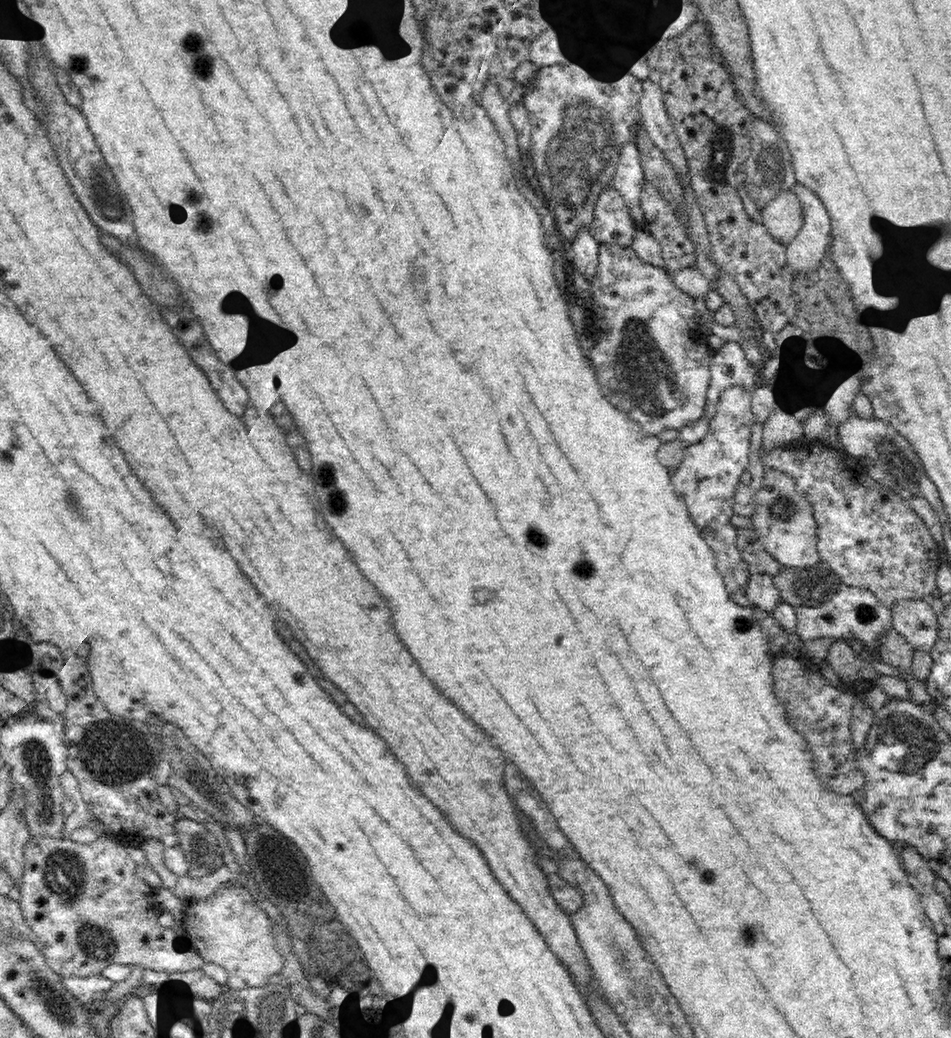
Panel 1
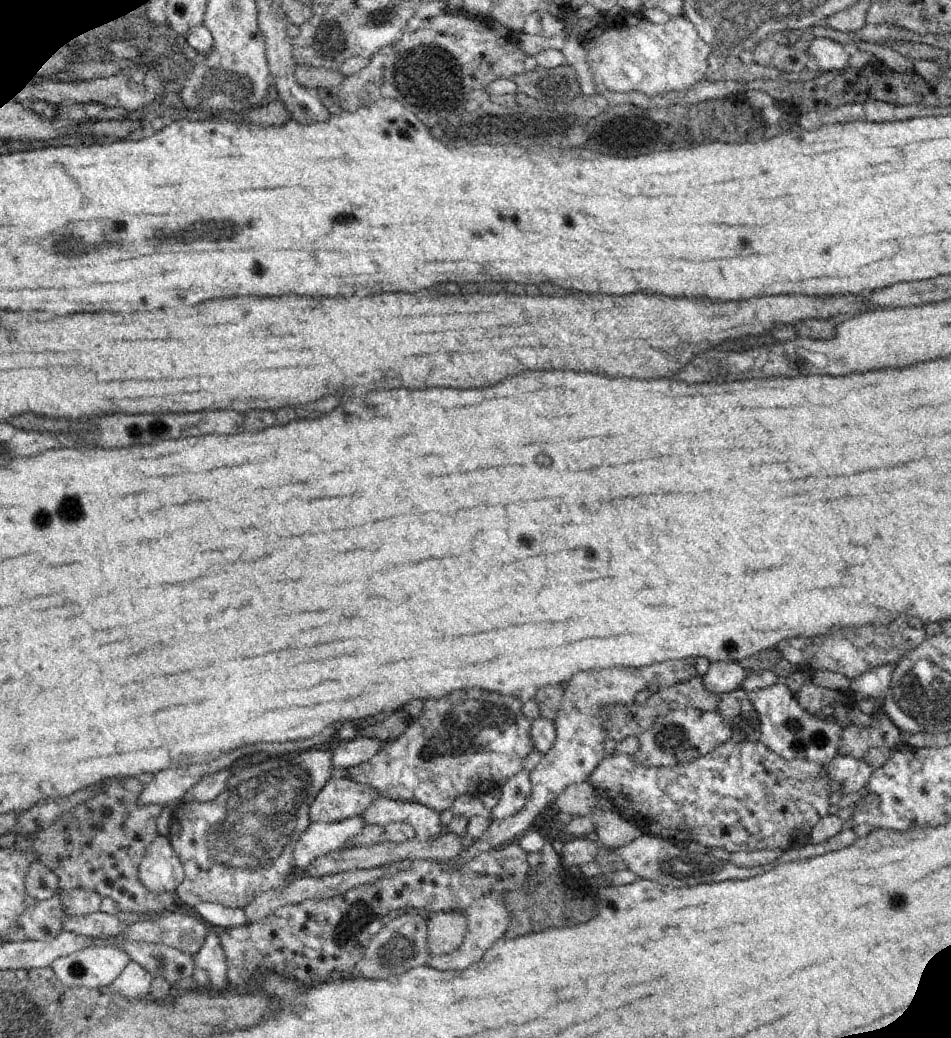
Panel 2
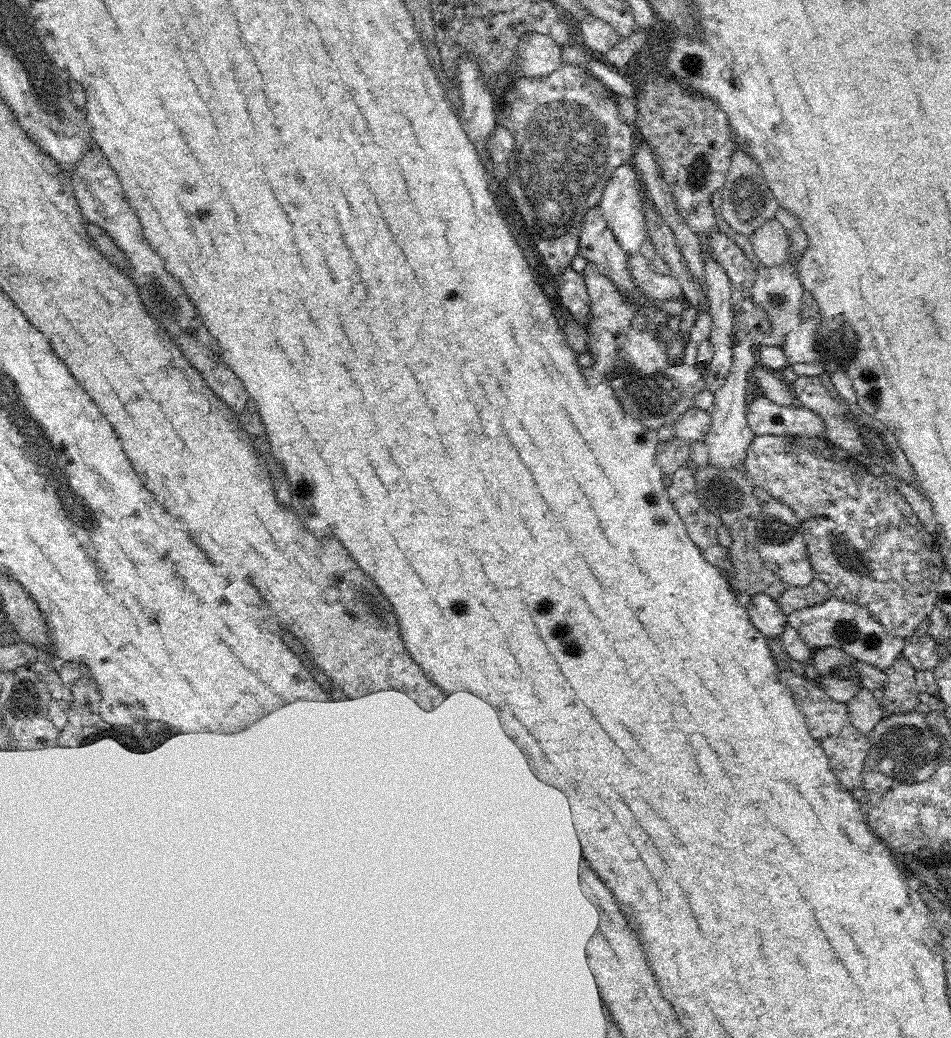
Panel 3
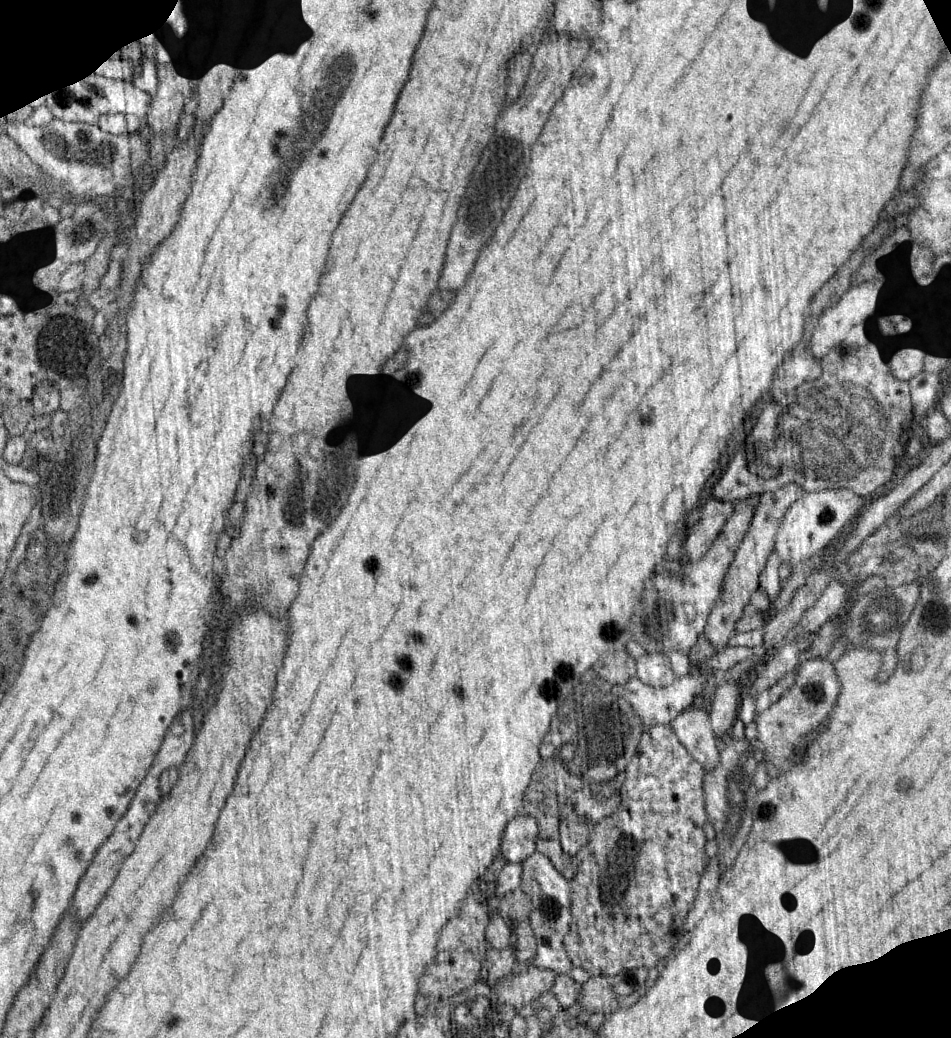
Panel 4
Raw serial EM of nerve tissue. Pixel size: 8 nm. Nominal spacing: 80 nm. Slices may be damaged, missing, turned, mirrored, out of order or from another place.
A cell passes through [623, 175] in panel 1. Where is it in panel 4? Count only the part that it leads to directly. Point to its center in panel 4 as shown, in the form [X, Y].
[815, 520]

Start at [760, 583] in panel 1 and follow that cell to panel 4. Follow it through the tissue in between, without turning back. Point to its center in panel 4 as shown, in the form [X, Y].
[518, 843]

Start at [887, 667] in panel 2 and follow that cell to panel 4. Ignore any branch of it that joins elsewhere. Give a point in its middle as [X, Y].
[498, 965]

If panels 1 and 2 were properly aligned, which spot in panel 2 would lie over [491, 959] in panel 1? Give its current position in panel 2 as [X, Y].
[828, 238]

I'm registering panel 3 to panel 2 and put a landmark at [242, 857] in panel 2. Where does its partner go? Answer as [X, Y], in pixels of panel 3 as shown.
[580, 129]

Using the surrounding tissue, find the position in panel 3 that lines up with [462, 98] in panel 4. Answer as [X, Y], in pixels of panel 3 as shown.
[86, 300]

